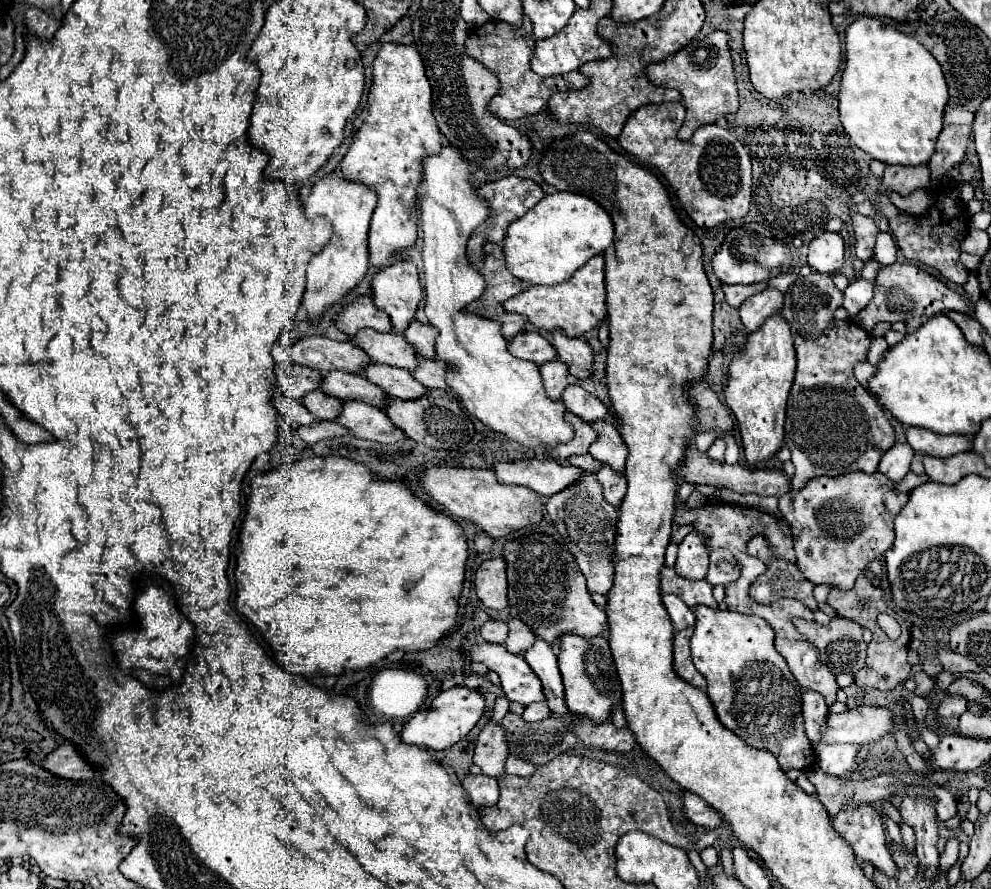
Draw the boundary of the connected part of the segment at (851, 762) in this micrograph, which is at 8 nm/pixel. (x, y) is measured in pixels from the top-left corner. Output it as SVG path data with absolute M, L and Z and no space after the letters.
M845 744L845 746L815 746L817 766L823 772L831 772L835 776L843 776L853 770L857 764L859 746Z

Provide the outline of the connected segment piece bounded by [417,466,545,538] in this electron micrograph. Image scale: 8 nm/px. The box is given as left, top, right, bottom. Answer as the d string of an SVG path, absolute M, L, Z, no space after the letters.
M431 466L419 476L417 484L423 488L425 494L437 500L451 516L475 524L491 538L501 538L511 530L539 522L545 510L543 500L537 492L525 486L503 486L497 482L493 470Z

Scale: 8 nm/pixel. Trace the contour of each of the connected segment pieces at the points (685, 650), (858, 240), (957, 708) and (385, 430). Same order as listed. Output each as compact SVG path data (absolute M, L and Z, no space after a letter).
M685 628L685 630L679 630L675 634L675 640L673 640L673 666L675 666L675 672L689 684L705 690L705 678L697 672L693 660L691 660L691 652L689 652L689 638L693 634L693 628Z
M853 212L853 228L855 228L855 256L861 260L869 260L873 256L873 246L879 228L867 216Z
M947 696L937 708L937 722L947 728L957 728L957 720L965 710L967 700L963 696Z
M345 400L343 410L337 416L337 422L351 430L357 438L373 440L381 444L393 444L405 434L393 426L387 414L375 406L363 404L359 400Z

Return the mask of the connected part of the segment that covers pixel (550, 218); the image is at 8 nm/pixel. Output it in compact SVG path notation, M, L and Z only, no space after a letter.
M555 192L509 226L503 240L507 268L525 284L561 284L593 256L603 254L613 244L613 236L613 220L595 200L581 194Z

